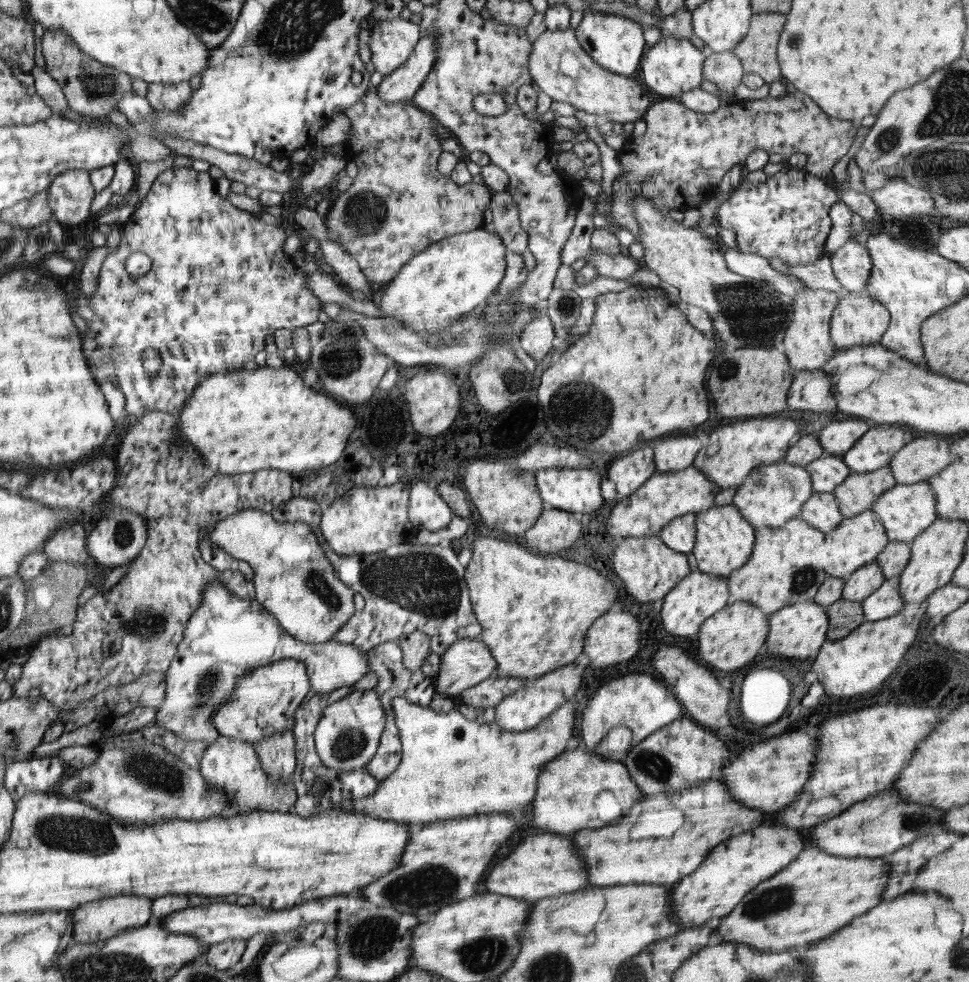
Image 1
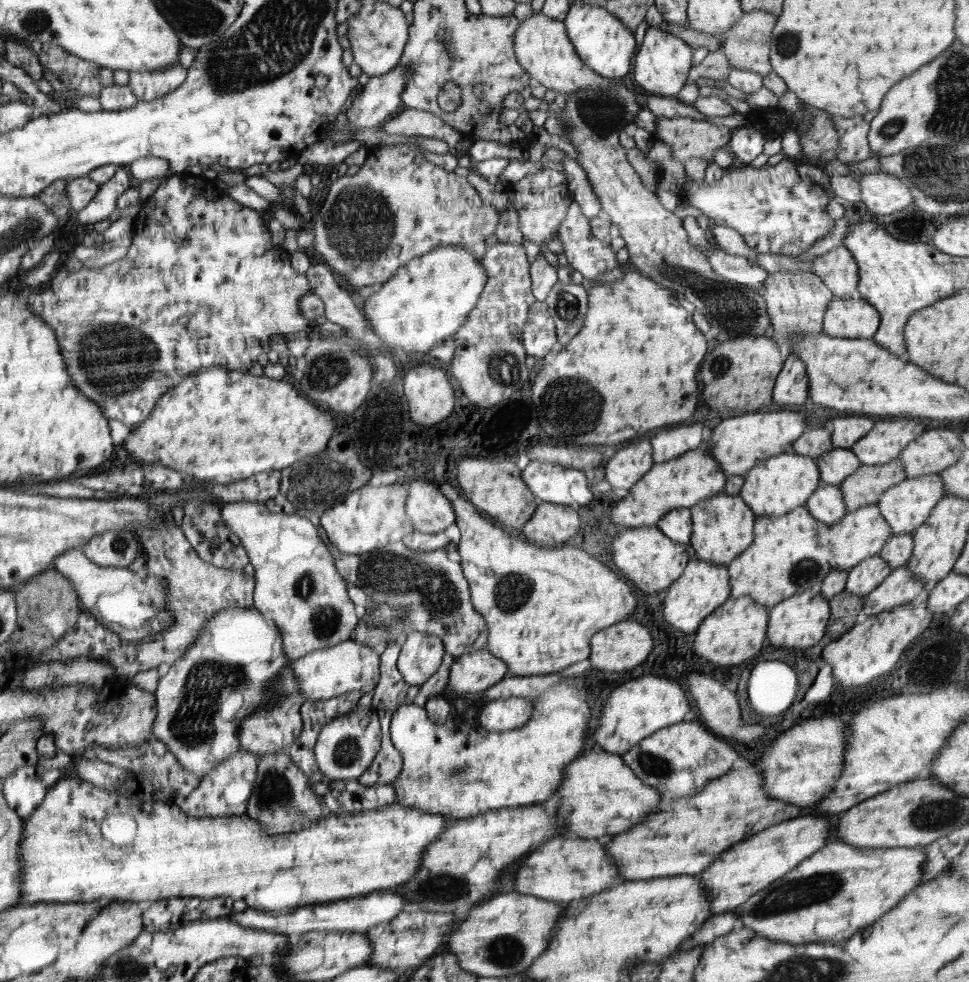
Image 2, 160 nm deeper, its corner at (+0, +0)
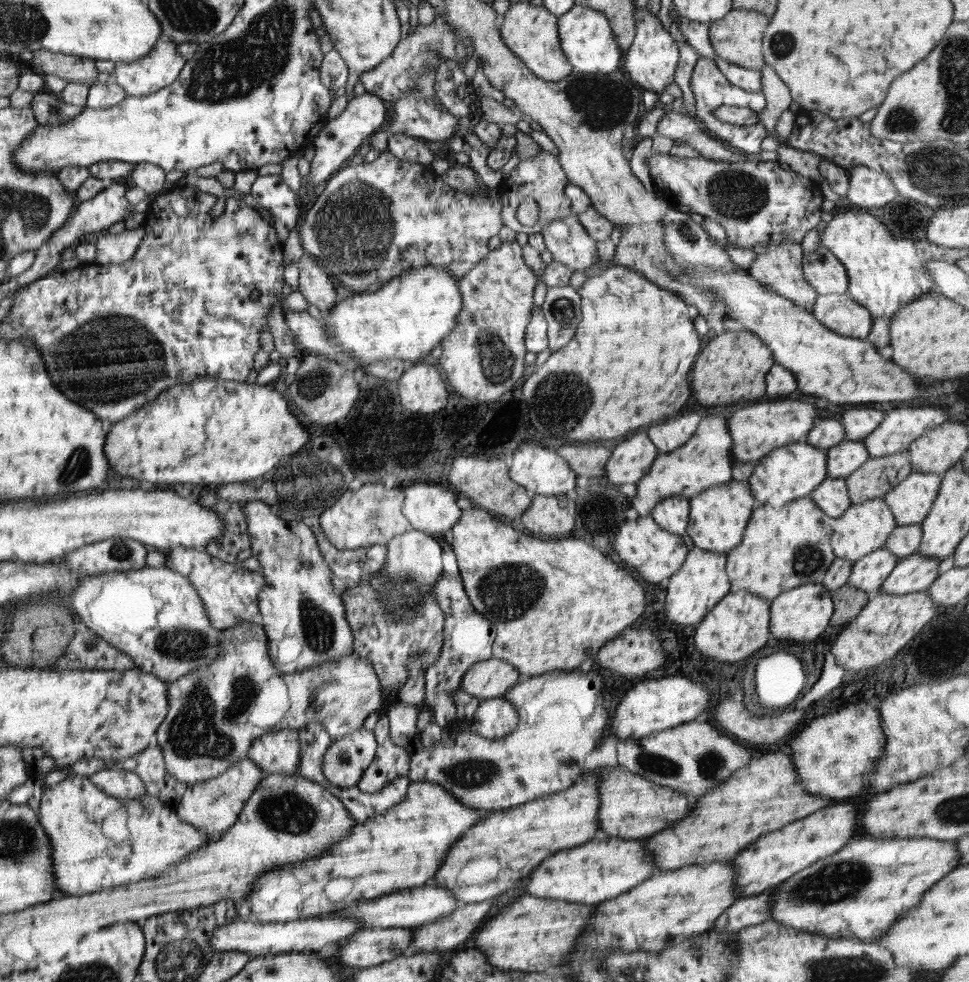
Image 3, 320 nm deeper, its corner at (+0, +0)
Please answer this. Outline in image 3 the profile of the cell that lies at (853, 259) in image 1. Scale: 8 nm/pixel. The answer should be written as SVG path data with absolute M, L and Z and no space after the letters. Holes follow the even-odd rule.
M818 246L814 251L803 251L802 270L805 279L818 295L842 294L848 292L848 275L844 265L826 248Z

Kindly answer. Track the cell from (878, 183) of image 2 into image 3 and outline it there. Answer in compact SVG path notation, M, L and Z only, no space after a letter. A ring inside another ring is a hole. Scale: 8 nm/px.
M858 165L847 169L849 187L847 198L857 207L876 208L876 206L893 205L893 200L899 195L891 178L882 170Z

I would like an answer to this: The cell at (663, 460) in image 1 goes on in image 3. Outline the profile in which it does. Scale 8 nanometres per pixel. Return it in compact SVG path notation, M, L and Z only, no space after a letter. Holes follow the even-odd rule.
M698 414L670 418L658 423L658 426L652 426L648 437L658 448L659 454L668 454L680 449L680 446L684 446L692 438L701 420Z

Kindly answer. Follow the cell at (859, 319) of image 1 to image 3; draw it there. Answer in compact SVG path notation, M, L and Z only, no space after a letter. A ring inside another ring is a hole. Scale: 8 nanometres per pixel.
M849 292L818 295L811 313L826 328L844 336L866 339L871 331L869 310L853 300Z

